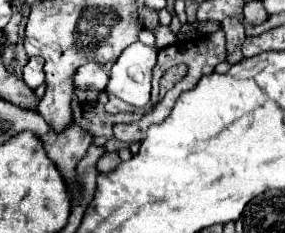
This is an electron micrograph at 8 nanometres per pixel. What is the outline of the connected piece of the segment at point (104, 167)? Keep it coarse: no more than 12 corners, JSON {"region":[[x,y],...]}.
{"region":[[108,151],[96,164],[99,173],[109,173],[118,167],[118,151]]}

